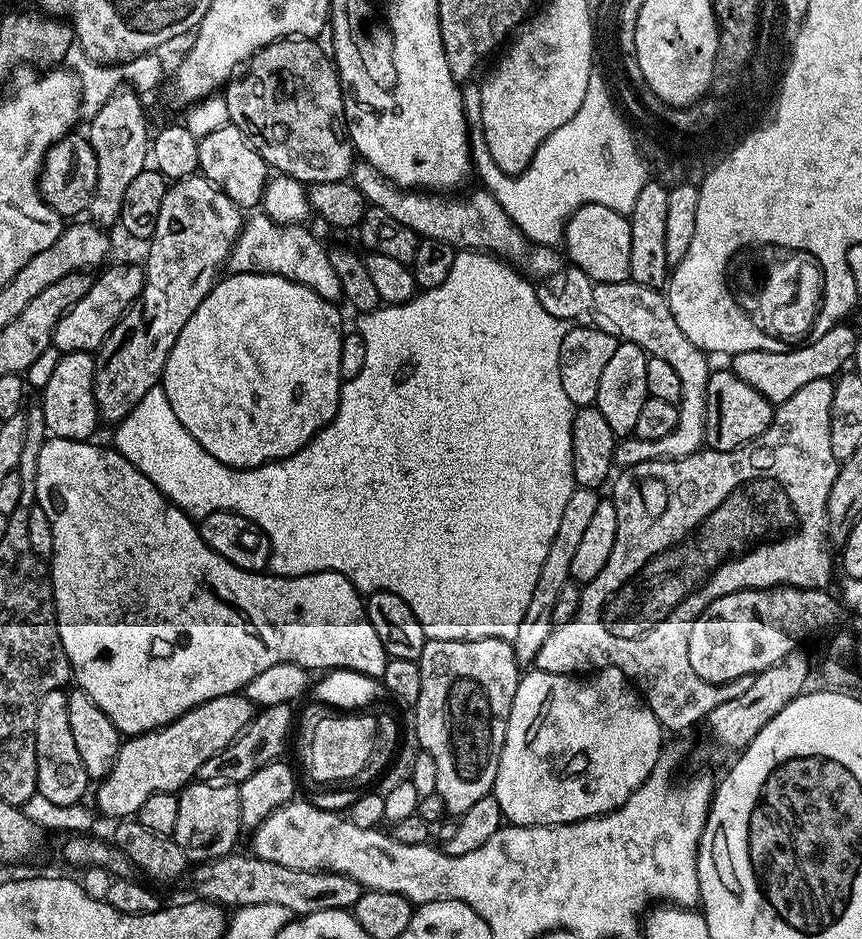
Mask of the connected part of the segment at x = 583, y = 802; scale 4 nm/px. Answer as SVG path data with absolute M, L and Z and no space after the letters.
M602 668L585 675L583 678L576 674L563 676L539 670L528 671L521 675L520 684L516 687L514 702L510 706L510 718L506 726L506 738L498 762L494 803L500 807L503 819L509 825L573 824L579 820L588 820L591 816L603 816L604 813L612 812L618 806L622 806L622 802L626 802L626 798L630 798L632 791L652 773L662 751L662 745L660 745L662 729L658 718L654 718L654 714L644 697L636 691L632 681L622 674L622 670L617 668Z

